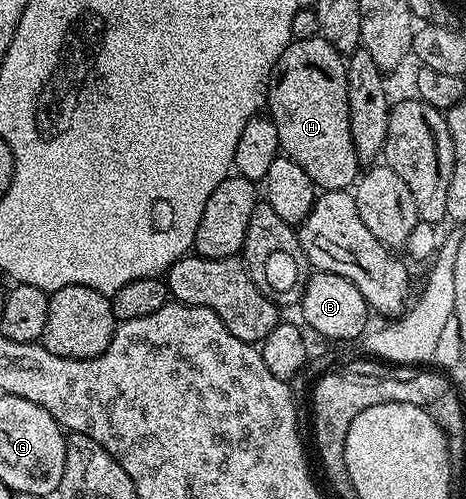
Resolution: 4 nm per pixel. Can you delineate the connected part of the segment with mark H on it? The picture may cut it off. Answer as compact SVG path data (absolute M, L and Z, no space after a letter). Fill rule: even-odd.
M321 36L294 40L277 60L267 88L266 109L277 128L279 149L305 168L305 176L320 191L354 187L361 161L350 135L349 101L346 95L347 63L344 55Z

